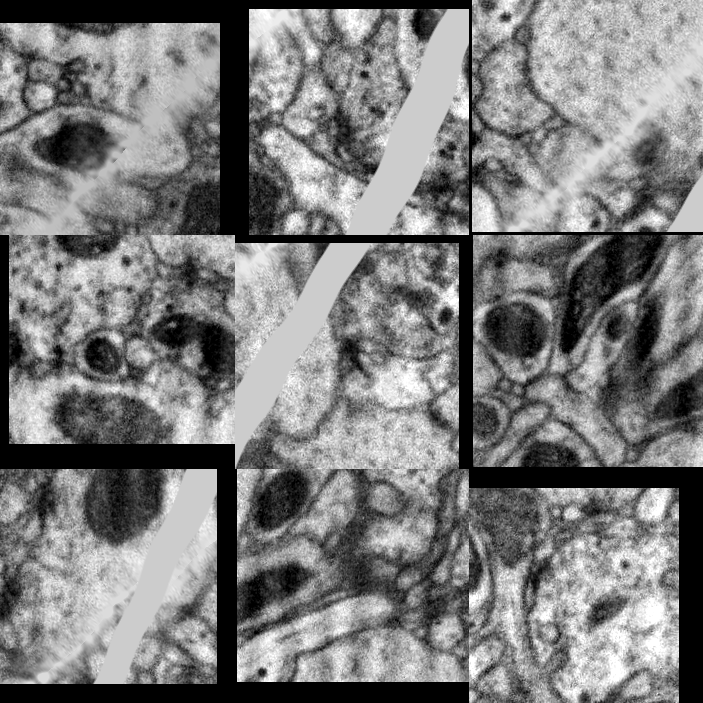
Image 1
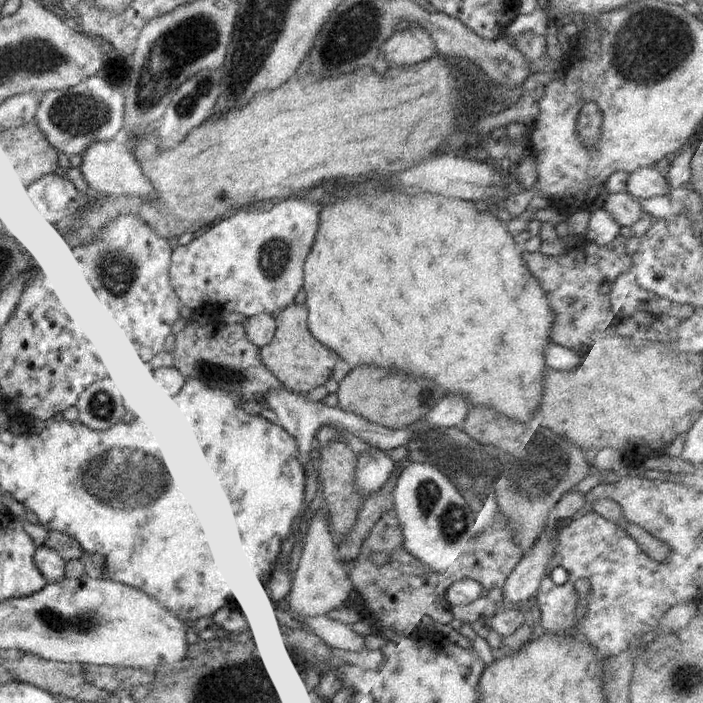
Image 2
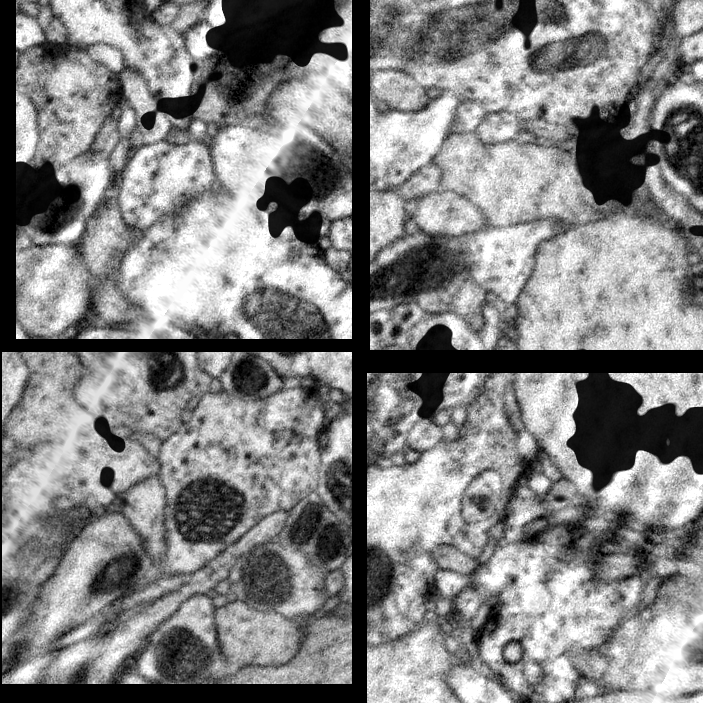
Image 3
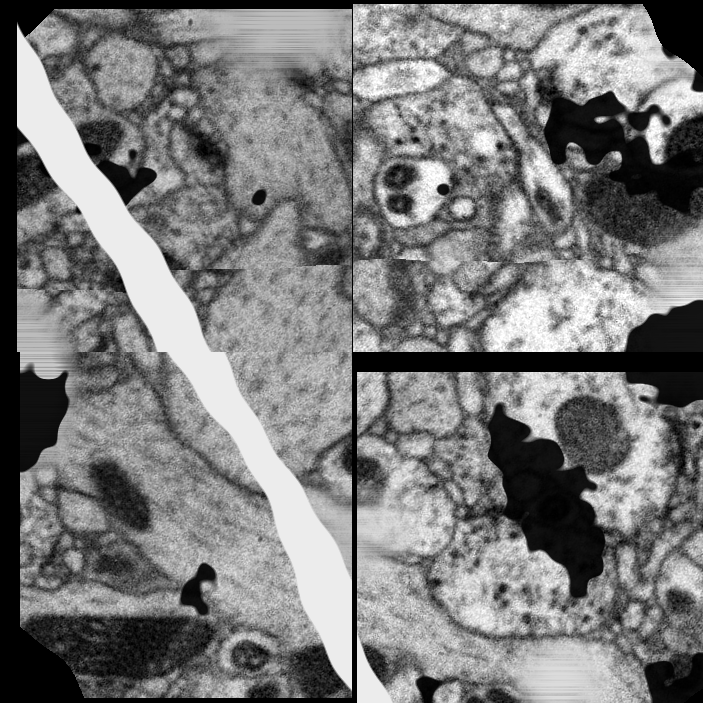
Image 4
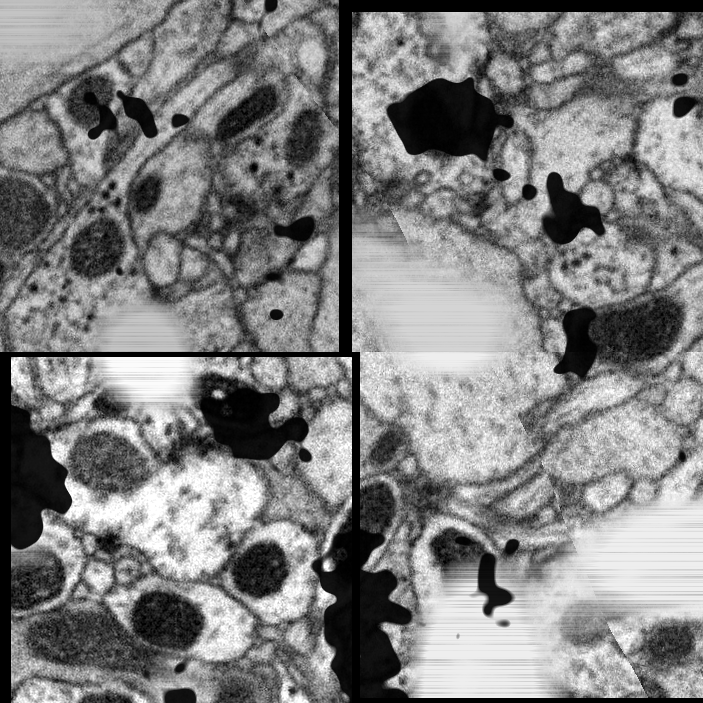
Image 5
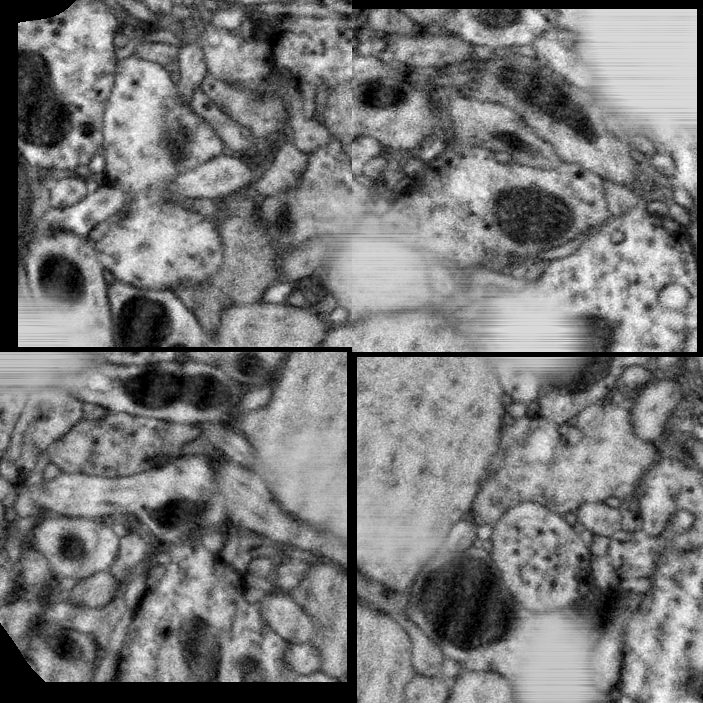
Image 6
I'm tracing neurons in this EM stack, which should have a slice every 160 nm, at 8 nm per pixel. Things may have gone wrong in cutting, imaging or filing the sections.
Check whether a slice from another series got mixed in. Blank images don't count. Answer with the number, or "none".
none

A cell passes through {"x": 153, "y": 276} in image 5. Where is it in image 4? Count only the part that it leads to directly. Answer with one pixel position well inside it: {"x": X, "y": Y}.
{"x": 405, "y": 689}

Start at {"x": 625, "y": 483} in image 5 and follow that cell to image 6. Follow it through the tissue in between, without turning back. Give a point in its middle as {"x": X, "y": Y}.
{"x": 281, "y": 613}

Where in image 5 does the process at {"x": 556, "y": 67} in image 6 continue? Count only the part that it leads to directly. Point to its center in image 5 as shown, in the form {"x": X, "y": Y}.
{"x": 136, "y": 57}

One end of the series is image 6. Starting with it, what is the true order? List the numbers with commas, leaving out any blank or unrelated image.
6, 5, 3, 1, 2, 4

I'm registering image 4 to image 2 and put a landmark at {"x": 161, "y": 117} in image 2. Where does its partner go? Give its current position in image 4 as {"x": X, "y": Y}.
{"x": 300, "y": 667}

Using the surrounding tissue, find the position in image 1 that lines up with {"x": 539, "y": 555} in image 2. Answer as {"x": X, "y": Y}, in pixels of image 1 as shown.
{"x": 523, "y": 605}

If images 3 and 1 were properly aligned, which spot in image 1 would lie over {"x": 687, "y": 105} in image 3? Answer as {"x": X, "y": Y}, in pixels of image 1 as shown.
{"x": 471, "y": 606}

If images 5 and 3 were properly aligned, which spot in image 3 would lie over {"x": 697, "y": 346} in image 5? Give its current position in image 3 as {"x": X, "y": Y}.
{"x": 378, "y": 242}

